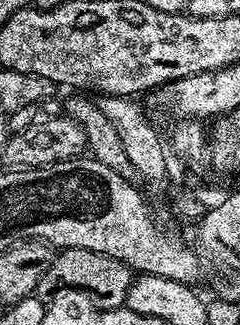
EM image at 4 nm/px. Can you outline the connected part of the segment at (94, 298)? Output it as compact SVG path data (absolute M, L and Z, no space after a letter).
M63 249L54 256L51 267L47 267L39 279L35 295L45 303L58 291L76 291L78 294L86 293L81 295L91 299L92 304L99 309L120 309L125 304L134 276L134 270L119 259L111 259L111 255L86 249Z

